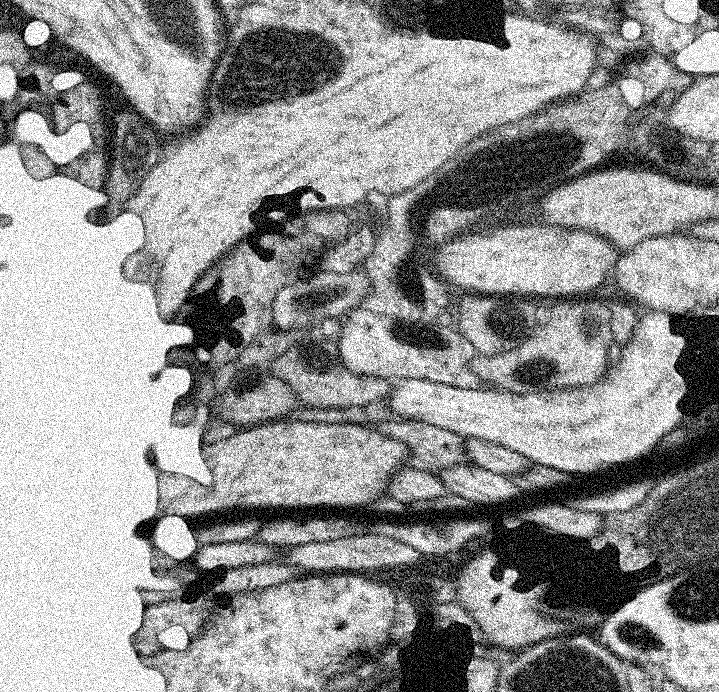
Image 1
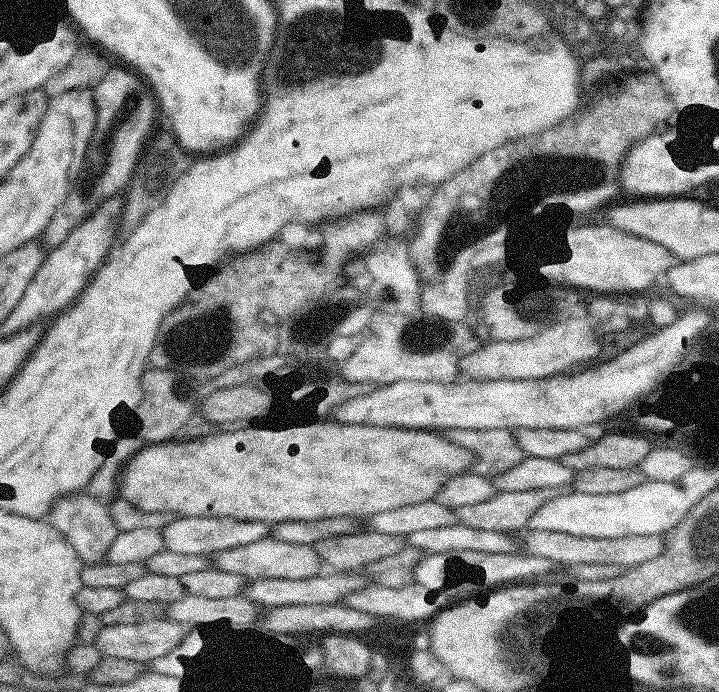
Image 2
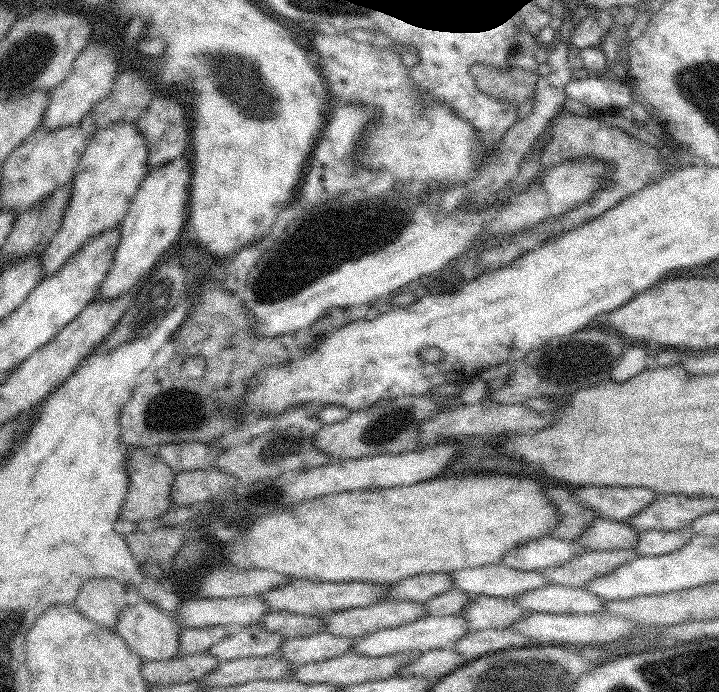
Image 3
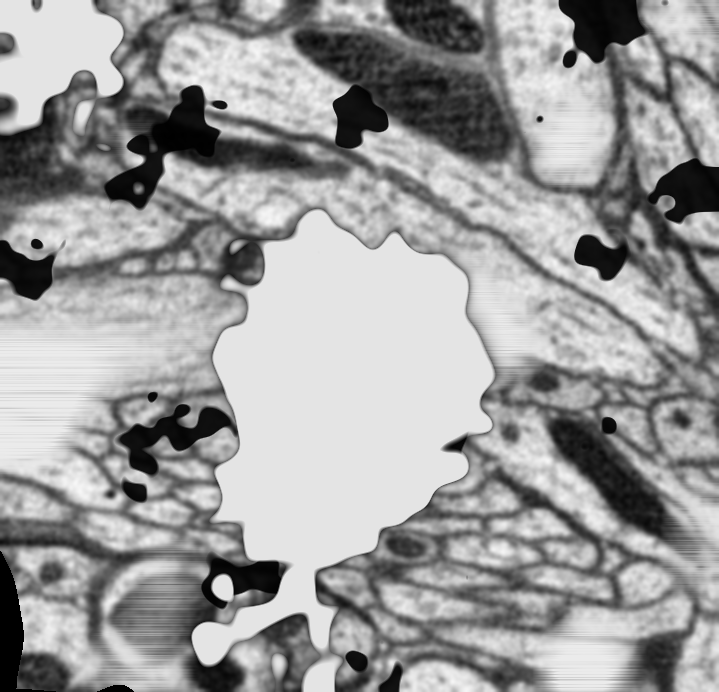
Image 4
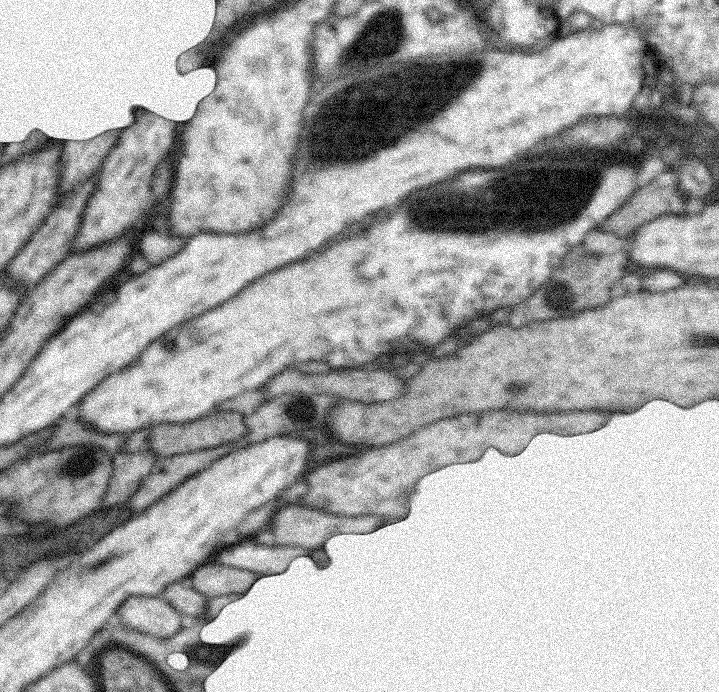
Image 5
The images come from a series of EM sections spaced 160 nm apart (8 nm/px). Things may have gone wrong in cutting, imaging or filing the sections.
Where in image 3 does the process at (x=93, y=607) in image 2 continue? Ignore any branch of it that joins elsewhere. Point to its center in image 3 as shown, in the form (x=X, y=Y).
(x=189, y=668)

